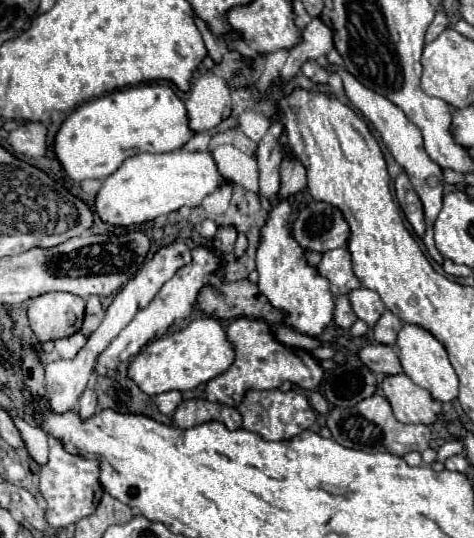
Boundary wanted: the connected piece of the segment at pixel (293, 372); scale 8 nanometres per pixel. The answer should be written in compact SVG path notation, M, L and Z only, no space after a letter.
M235 319L227 327L227 337L235 345L235 363L225 373L207 383L205 395L209 401L237 407L243 401L245 393L251 389L277 389L283 381L291 381L301 389L313 391L323 379L323 367L319 359L315 359L305 349L293 349L279 343L273 335L271 325L261 319Z

